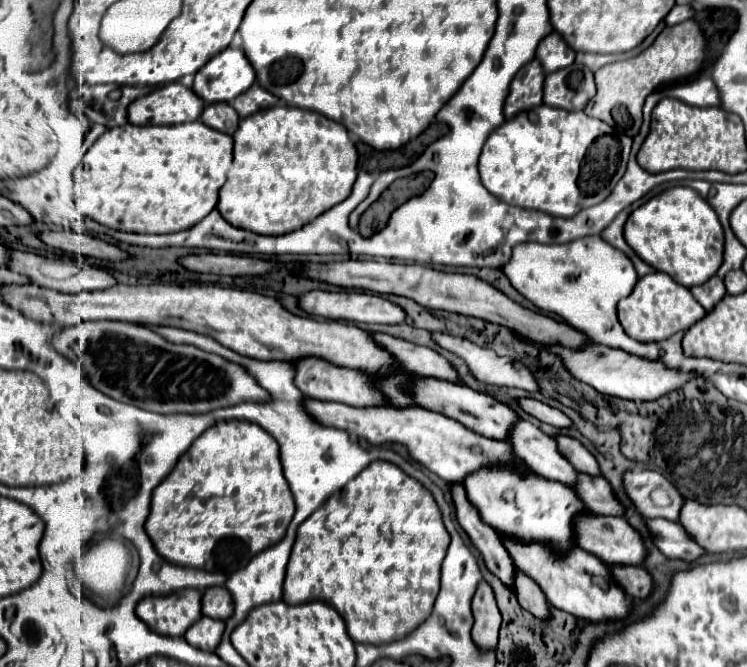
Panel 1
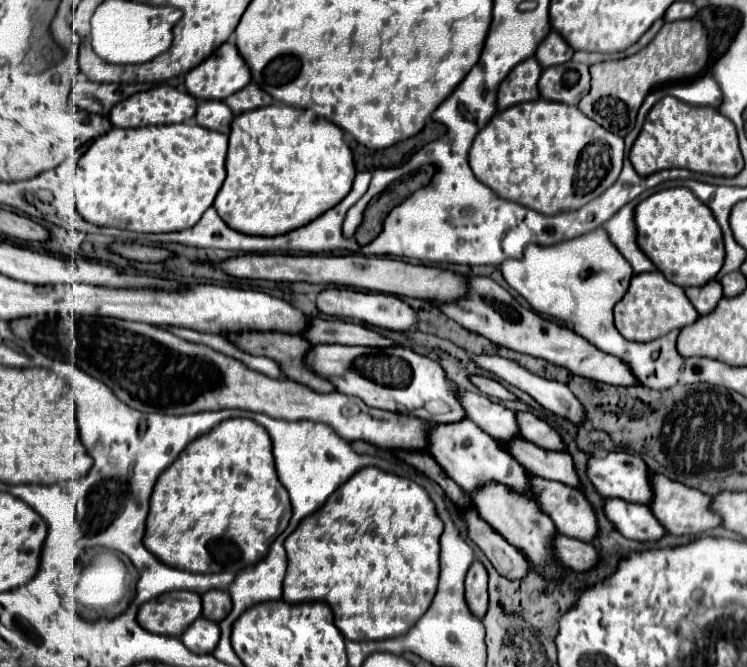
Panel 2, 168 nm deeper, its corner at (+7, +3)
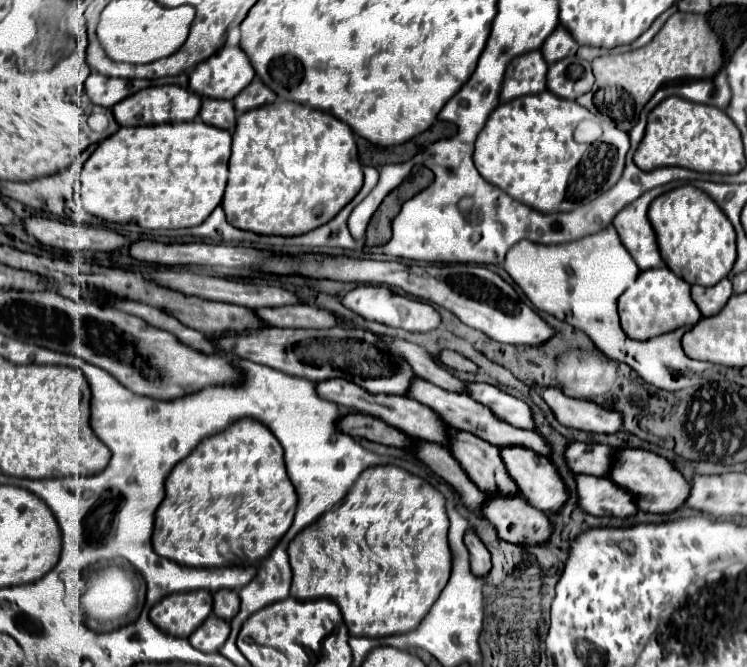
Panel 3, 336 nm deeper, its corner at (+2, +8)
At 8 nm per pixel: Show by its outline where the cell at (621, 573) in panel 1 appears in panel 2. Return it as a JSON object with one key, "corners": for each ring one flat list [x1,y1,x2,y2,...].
{"corners":[[557,535,555,555,565,567,579,571,579,573,595,569,601,559,595,545,589,545,589,543,577,541,577,539,569,539,565,535]]}

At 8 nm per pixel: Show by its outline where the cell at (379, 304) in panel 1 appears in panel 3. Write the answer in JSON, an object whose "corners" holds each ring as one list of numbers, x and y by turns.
{"corners":[[358,286,342,298,342,304,346,308,354,310,356,314,364,316,366,320,376,320,376,322,382,322,386,326,404,328,408,332,430,332,430,330,436,330,440,324,440,314,430,304,408,298,408,296,394,294,386,286]]}

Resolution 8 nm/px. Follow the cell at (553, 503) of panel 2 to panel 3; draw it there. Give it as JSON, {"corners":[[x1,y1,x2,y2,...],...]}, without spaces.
{"corners":[[504,446,500,450,500,458,502,458,510,478,518,486,520,494,526,498,526,502,530,502,534,508,538,508,542,512,550,512,550,510,560,510,562,508,562,504,568,498,568,492,566,492,566,486,562,484,558,472,556,472,554,464,546,456,536,454,534,450,524,448,524,446]]}

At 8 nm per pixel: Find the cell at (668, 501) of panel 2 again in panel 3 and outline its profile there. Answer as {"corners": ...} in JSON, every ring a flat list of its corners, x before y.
{"corners":[[616,448,608,478,616,482,616,486,630,492,634,496,636,506,644,512,654,512,654,514,672,512,684,504,688,494,686,478,666,458,642,448]]}

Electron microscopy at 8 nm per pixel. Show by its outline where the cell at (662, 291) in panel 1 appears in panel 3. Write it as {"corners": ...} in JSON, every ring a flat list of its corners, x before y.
{"corners":[[668,268,644,270,636,278,636,282,618,298,618,314,620,326,628,338,648,340,666,332,672,332,686,324,696,324,702,314,694,300,690,298,690,284,678,278]]}

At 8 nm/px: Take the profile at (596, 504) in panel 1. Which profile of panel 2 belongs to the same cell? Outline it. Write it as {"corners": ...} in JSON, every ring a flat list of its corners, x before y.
{"corners":[[521,443,521,447,505,447,509,449,511,455,515,455,517,461,525,463,533,475,549,479,549,481,559,481,567,483,573,489,583,489,573,457,569,453,561,451,545,451,533,443]]}

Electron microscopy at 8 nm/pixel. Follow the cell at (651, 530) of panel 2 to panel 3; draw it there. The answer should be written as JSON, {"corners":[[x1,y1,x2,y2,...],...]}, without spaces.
{"corners":[[574,474,576,480,576,494,578,506,594,516,618,516,626,518,636,514,634,498,630,492,620,490,608,478,588,476,588,474]]}

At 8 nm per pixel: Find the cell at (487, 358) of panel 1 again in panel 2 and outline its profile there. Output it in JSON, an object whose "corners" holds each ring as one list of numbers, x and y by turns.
{"corners":[[471,355,471,361,473,361,479,369,485,369,485,371,493,373,497,379,503,379,503,381,507,381,509,385,515,385,517,389,529,393,529,395,531,395,539,405,543,405,545,409,549,409,549,411,553,411,553,413,557,413,557,415,561,415,561,417,573,421,573,423,583,423,583,421,585,421,583,407,581,407,581,403,575,399,575,395,569,391,567,385,561,385,561,383,557,383,557,381,547,381,547,379,543,379,543,377,539,377,539,375,527,371,525,367,517,365,517,363,511,361,511,359,505,359,505,357,501,357,501,355]]}

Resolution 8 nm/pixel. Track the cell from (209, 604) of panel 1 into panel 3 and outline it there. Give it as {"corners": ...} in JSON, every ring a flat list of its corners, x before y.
{"corners":[[218,590,214,592,214,614,220,618,232,620,240,610,240,598,236,590]]}

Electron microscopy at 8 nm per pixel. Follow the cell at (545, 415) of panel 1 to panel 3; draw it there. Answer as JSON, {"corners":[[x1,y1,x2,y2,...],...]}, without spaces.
{"corners":[[442,350,442,352,438,354,438,362,442,362,442,364,448,366,448,368,454,368,454,370,478,372,478,366,474,366,474,362,470,362,468,358,464,358,462,354,452,352,452,350]]}

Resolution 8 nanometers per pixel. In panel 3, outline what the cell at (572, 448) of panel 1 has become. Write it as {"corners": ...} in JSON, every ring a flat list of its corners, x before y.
{"corners":[[466,382,466,394,474,398,476,402,484,404,486,408,490,408,500,420,510,422,516,428,526,428,526,430,534,428,534,420,532,420,528,404,502,392,500,388,490,386,490,384]]}

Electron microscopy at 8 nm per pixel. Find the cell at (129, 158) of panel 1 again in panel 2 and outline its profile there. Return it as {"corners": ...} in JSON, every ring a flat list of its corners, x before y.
{"corners":[[195,123,151,125,141,129,113,127,99,135,79,159,75,179,77,211,89,223,137,233,167,233,189,229,213,205,213,199,223,185,227,149,228,135,197,127]]}

